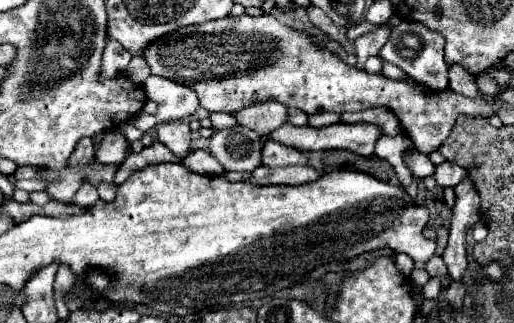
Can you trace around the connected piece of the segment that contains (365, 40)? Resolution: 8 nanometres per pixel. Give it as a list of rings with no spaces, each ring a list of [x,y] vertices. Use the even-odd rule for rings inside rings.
[[[382,26],[382,28],[374,30],[374,32],[368,32],[368,34],[360,36],[360,38],[356,38],[356,40],[354,40],[356,58],[358,58],[356,66],[364,68],[364,62],[366,62],[370,56],[378,56],[378,52],[380,52],[380,48],[386,44],[388,36],[390,36],[390,28],[384,28],[384,26]]]

